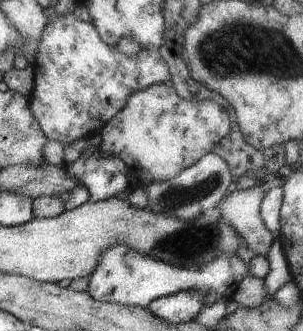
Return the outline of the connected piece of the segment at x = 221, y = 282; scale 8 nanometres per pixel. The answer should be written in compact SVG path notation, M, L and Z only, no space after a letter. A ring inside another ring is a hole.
M116 244L101 254L100 262L89 276L90 282L86 290L92 298L102 302L147 308L157 298L196 289L203 292L204 305L207 305L219 299L230 300L232 293L238 289L239 282L247 274L248 264L237 254L221 254L215 256L209 263L184 268L140 254L125 244Z

